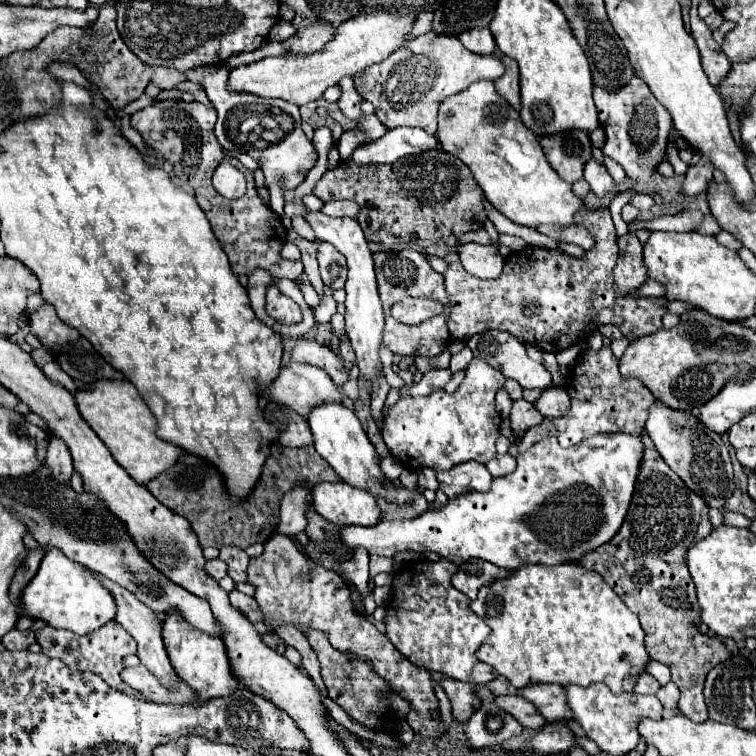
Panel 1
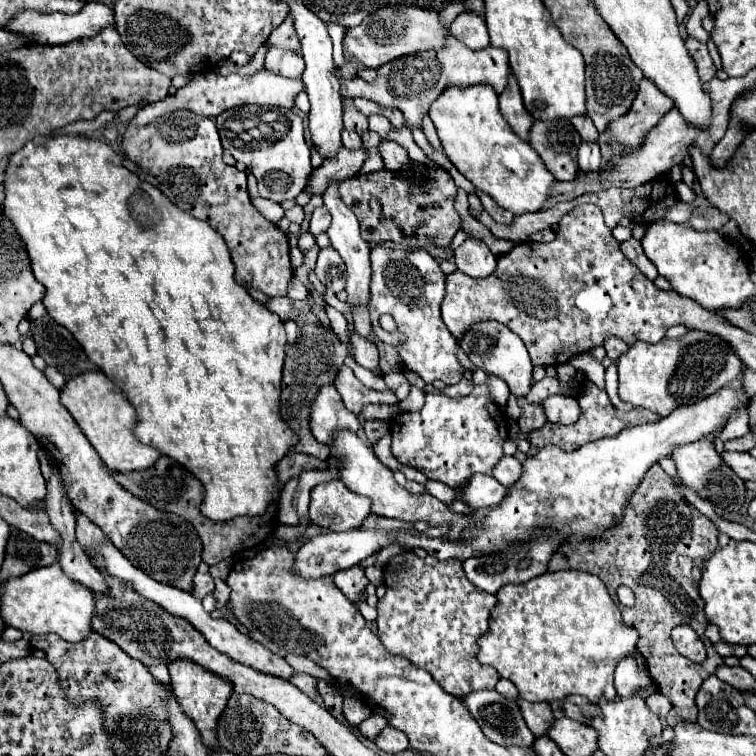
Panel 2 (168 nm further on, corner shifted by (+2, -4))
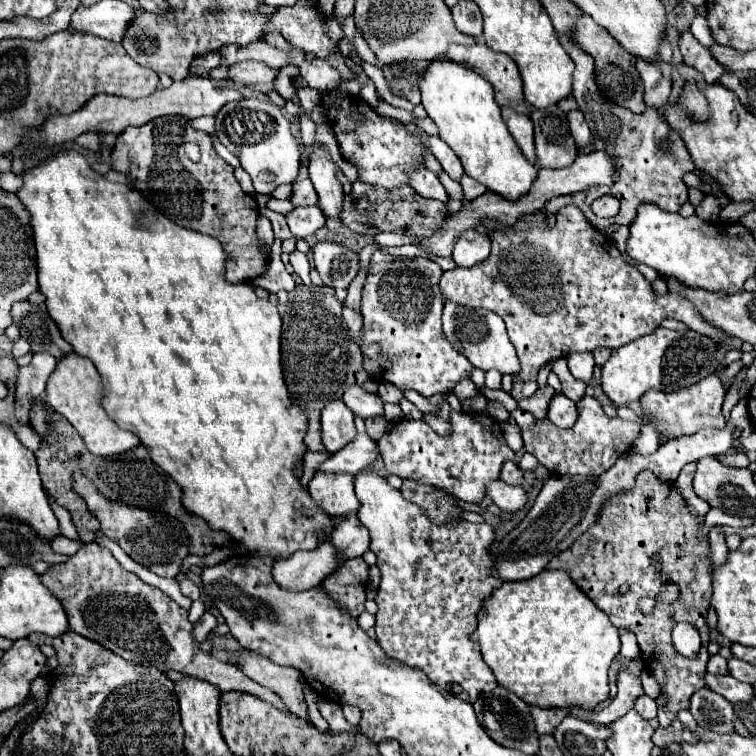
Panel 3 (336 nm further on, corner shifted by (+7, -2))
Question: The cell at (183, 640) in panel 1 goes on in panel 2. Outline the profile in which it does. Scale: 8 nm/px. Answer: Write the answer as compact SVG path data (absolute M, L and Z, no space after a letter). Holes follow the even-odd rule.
M175 659L171 661L169 665L169 673L171 673L171 689L173 689L173 695L177 697L177 701L181 703L181 709L193 719L193 723L197 725L201 737L203 737L203 743L207 745L209 751L215 751L219 749L219 743L217 743L217 735L215 735L215 729L217 729L217 719L221 715L221 711L225 709L227 705L227 699L229 695L233 693L233 685L229 683L229 679L225 677L217 677L215 673L211 673L209 669L189 661L189 659Z

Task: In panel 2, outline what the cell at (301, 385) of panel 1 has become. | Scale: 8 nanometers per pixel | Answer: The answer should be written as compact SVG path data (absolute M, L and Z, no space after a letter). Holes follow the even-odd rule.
M323 385L311 403L309 427L319 443L329 445L329 435L333 435L337 427L351 427L351 431L357 431L359 417L341 403L341 397L333 385Z

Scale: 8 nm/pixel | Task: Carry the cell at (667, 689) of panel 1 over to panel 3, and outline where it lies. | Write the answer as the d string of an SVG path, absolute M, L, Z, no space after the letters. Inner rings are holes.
M642 695L642 697L634 703L634 709L636 709L636 713L638 713L640 717L644 717L646 721L652 721L652 719L656 719L656 715L658 715L658 701L652 699L652 697L648 697L648 695Z

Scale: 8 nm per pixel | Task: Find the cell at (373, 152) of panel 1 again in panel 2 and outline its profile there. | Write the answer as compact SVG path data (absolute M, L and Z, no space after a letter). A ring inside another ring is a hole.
M341 147L335 157L325 159L319 169L313 169L309 183L311 193L323 193L333 181L343 181L353 175L357 175L367 159L367 149L355 149L349 151L347 147Z

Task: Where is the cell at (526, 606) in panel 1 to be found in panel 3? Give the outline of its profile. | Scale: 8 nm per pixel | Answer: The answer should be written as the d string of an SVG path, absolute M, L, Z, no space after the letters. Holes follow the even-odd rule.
M542 571L524 581L504 581L492 591L488 601L478 611L478 627L474 639L482 647L486 665L492 669L498 685L516 693L528 705L542 709L550 707L580 707L596 709L608 699L608 669L620 651L618 629L608 621L608 615L592 605L592 601L576 589L576 583L564 571Z

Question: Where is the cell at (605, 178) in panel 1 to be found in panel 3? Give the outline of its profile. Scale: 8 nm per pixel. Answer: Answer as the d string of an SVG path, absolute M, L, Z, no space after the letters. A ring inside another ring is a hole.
M578 109L576 111L570 111L568 113L568 123L570 123L570 131L572 131L574 139L576 139L576 145L580 149L586 147L586 145L590 145L592 135L590 135L590 129L588 129L588 123L586 123L582 111L578 111Z

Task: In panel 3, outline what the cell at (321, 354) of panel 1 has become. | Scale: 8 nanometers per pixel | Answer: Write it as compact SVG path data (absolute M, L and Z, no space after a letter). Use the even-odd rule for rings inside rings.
M352 385L344 393L344 403L360 417L376 417L384 415L384 403L378 395L366 393L360 385Z

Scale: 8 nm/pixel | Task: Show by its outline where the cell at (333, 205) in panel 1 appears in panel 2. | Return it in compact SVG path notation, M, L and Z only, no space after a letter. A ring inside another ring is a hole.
M321 205L321 207L317 207L317 209L313 211L313 215L311 215L311 221L309 221L309 231L311 231L313 235L325 233L325 231L327 231L327 227L329 227L329 223L331 223L329 209L327 209L325 205Z

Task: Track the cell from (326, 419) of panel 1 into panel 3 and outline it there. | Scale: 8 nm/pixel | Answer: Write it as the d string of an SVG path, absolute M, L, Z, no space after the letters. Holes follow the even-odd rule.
M372 471L358 473L354 487L360 501L358 519L370 531L370 549L376 553L382 573L380 593L376 593L374 599L378 605L376 639L380 647L388 657L424 671L434 685L448 689L466 703L474 703L480 693L488 693L498 685L490 667L482 659L480 645L470 641L470 635L476 629L476 613L484 599L502 585L502 579L492 569L494 561L490 557L494 529L488 523L478 525L470 521L432 525L432 521L424 517L422 509L416 509L416 505L406 501L398 489L392 489L384 477Z

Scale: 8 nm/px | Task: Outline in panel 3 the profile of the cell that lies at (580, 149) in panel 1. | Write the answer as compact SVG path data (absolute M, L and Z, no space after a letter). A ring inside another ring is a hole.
M556 105L548 109L538 109L532 113L538 167L562 169L572 165L578 155L574 137L568 129L566 113Z

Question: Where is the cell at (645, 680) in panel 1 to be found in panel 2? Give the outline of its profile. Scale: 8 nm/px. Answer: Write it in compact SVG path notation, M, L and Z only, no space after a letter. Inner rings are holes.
M633 653L629 657L625 657L617 669L615 669L615 687L619 695L631 695L635 697L635 693L641 689L645 691L651 685L651 677L645 669L639 669L635 663Z

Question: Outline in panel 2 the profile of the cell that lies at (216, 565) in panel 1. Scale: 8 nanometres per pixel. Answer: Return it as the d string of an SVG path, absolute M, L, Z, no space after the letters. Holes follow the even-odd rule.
M197 573L195 579L193 579L193 583L195 583L193 593L195 593L199 599L203 599L207 593L211 593L211 591L215 589L215 581L213 581L211 573Z

